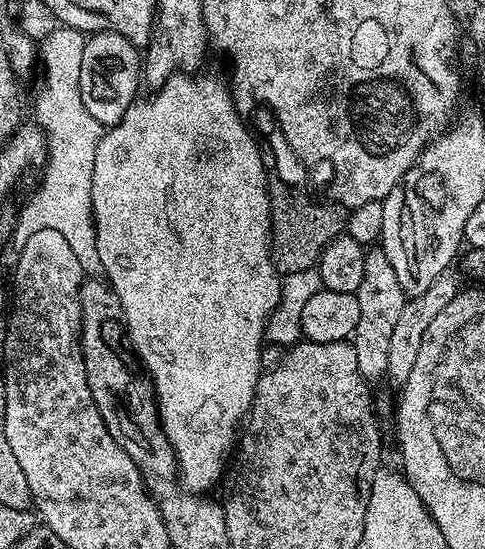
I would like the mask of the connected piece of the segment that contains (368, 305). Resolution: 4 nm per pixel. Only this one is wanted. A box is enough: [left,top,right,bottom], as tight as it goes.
[353,248,409,383]

